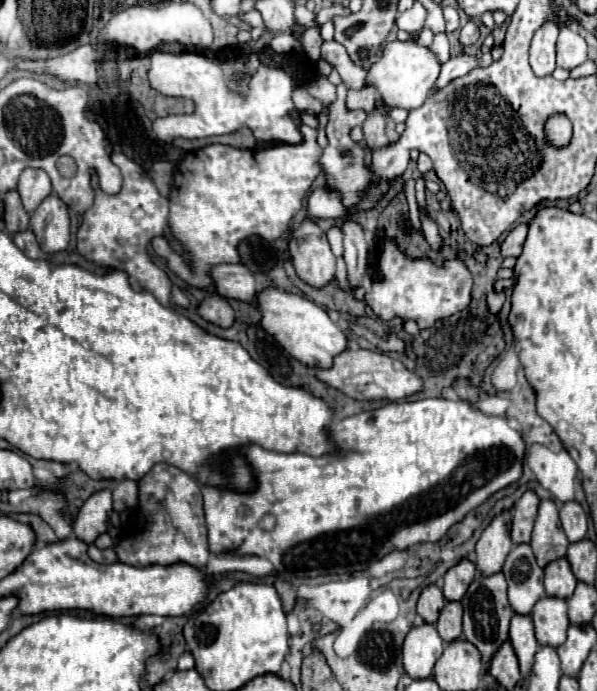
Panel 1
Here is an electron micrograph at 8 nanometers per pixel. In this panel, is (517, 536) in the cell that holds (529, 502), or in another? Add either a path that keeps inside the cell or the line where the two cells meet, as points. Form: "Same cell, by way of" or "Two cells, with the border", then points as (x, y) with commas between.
Same cell, by way of (516, 531)

